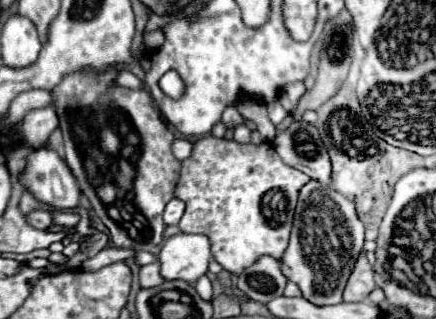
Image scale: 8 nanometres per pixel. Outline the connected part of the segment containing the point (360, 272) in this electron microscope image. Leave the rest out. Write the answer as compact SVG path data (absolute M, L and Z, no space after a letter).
M361 251L361 255L357 257L357 263L353 267L353 273L347 281L343 301L365 301L373 289L375 289L373 267L369 265L365 251Z

